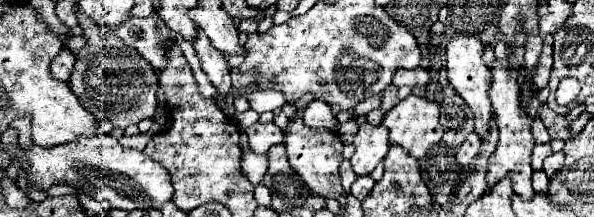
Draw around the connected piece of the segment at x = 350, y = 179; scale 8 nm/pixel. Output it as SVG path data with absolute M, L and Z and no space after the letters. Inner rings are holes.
M344 159L344 161L342 161L342 165L340 165L340 179L342 179L344 191L348 193L348 191L350 191L350 185L358 179L358 175L354 173L354 169L352 169L352 165L350 165L350 159Z

